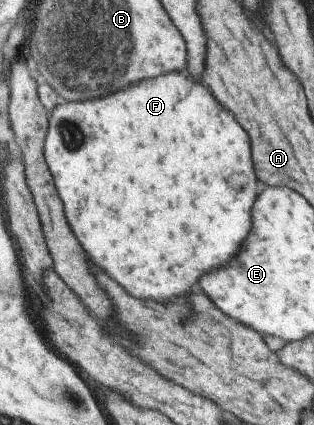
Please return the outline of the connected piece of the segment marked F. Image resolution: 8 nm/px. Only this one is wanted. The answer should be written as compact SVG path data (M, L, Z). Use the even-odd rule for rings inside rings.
M172 72L156 78L144 78L144 83L136 83L136 87L126 87L124 91L106 95L102 99L88 99L80 103L59 103L50 113L49 130L45 141L45 156L56 179L56 187L60 197L64 199L68 221L76 231L76 237L92 257L96 265L100 265L112 279L116 279L122 287L126 287L138 299L154 299L154 301L172 301L192 291L192 285L202 277L202 273L210 269L219 270L239 257L254 227L252 207L258 197L258 177L252 161L252 145L246 129L236 121L232 111L222 107L212 91L200 81L192 79L188 73Z

